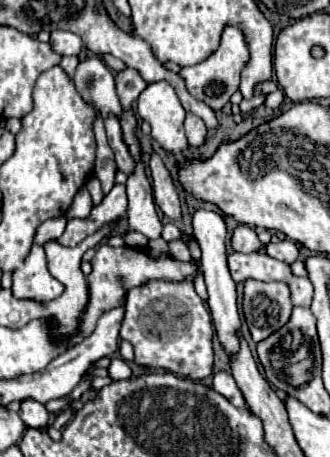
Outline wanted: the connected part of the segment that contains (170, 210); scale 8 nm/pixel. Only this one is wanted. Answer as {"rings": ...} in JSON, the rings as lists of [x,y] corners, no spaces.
{"rings":[[[157,152],[151,154],[151,162],[149,162],[149,170],[151,170],[151,180],[153,180],[153,196],[155,196],[155,204],[163,210],[165,216],[169,216],[171,220],[181,218],[181,208],[179,208],[179,194],[175,190],[173,178],[169,174],[169,170],[165,168],[161,156]]]}

